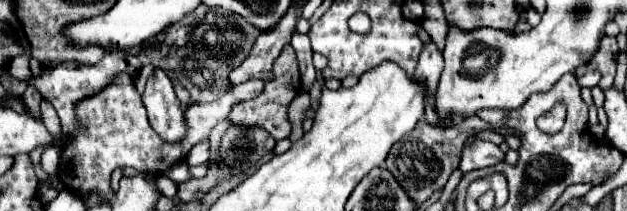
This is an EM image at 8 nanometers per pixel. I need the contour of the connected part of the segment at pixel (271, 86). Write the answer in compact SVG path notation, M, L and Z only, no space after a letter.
M287 45L279 59L275 61L275 67L273 67L273 79L271 81L265 81L265 89L263 93L253 99L253 101L247 101L247 103L239 103L231 109L229 113L229 123L243 123L243 125L259 125L263 129L267 129L275 141L281 141L281 139L287 139L289 133L291 133L291 123L287 121L287 107L291 103L291 99L299 93L301 89L301 79L299 79L299 67L297 67L297 59L295 59L295 51L291 45Z

